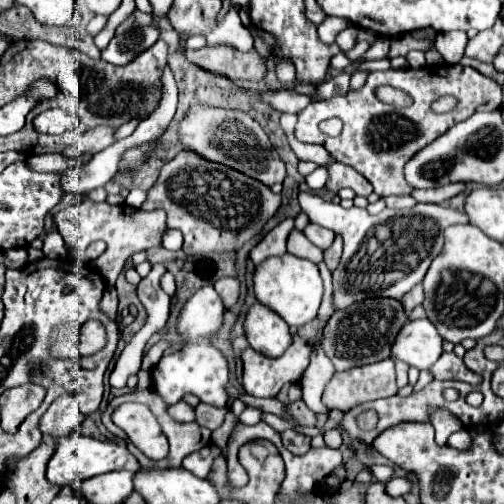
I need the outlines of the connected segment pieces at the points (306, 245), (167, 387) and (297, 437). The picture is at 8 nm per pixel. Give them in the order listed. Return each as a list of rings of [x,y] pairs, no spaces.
[[[293,229],[293,231],[289,233],[287,251],[291,251],[291,255],[295,255],[295,257],[309,259],[309,261],[313,261],[313,263],[323,261],[323,251],[319,251],[313,243],[309,243],[309,239],[307,239],[299,229]]]
[[[213,285],[201,287],[187,303],[185,311],[179,319],[179,333],[187,339],[187,345],[171,355],[163,355],[157,367],[151,371],[153,377],[153,389],[169,403],[181,401],[185,393],[195,393],[203,403],[213,407],[225,407],[227,405],[227,393],[225,385],[229,381],[229,369],[225,357],[209,343],[209,337],[217,333],[217,329],[223,323],[223,301],[213,289]]]
[[[283,431],[281,433],[281,439],[283,439],[283,445],[293,453],[293,455],[305,455],[309,449],[311,449],[311,439],[301,435],[301,433],[295,433],[295,431]]]

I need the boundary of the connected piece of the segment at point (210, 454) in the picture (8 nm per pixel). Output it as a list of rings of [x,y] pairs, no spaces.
[[[209,444],[203,447],[203,449],[199,449],[199,451],[191,453],[189,457],[185,457],[183,467],[185,467],[187,471],[191,471],[193,475],[197,475],[197,477],[205,479],[205,477],[207,477],[207,473],[209,473],[209,469],[211,469],[213,459],[215,459],[219,453],[221,453],[219,447],[214,444]]]

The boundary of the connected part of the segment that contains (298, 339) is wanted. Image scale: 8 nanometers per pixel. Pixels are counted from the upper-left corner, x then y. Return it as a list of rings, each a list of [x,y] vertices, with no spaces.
[[[315,317],[309,325],[303,325],[297,331],[297,335],[293,337],[291,347],[277,359],[265,357],[265,355],[253,351],[251,347],[245,349],[241,353],[241,361],[243,361],[243,389],[249,395],[253,395],[253,397],[275,397],[285,383],[297,383],[303,377],[303,371],[309,365],[309,355],[313,351],[315,339],[321,333],[321,329],[323,329],[323,321],[319,321],[319,317]]]

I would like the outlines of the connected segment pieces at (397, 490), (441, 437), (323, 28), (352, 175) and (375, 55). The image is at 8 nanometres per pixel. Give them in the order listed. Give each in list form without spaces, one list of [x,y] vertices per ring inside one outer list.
[[[403,477],[389,479],[389,481],[385,483],[385,491],[387,491],[389,495],[393,495],[393,497],[401,497],[401,495],[405,495],[405,493],[409,491],[409,487],[411,487],[409,479],[403,479]]]
[[[433,409],[431,425],[435,427],[435,441],[439,445],[445,445],[447,443],[447,437],[451,433],[463,429],[461,421],[457,421],[457,417],[453,417],[449,411],[443,411],[443,409]]]
[[[327,17],[319,27],[317,27],[317,33],[319,33],[319,39],[325,43],[325,45],[331,45],[335,41],[335,35],[339,31],[343,31],[345,27],[349,27],[349,21],[345,19],[339,19],[339,17]]]
[[[329,163],[327,165],[327,171],[329,171],[329,179],[325,183],[325,189],[327,191],[339,191],[343,187],[351,187],[357,195],[363,195],[363,197],[369,197],[369,193],[373,193],[373,185],[363,179],[361,173],[357,173],[355,169],[343,165],[343,163]]]
[[[379,37],[368,51],[361,57],[360,61],[375,60],[385,58],[390,49],[390,39]]]

